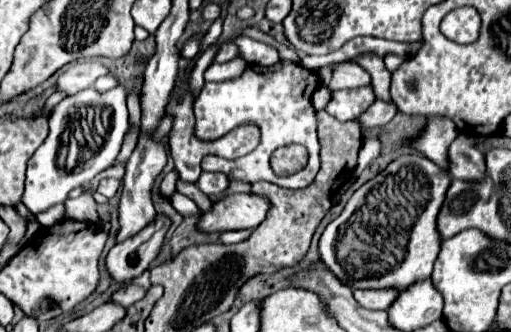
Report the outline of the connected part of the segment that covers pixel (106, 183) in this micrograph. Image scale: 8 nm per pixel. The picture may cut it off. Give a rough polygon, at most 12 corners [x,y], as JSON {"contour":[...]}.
{"contour":[[105,178],[97,192],[111,198],[119,190],[119,180]]}

